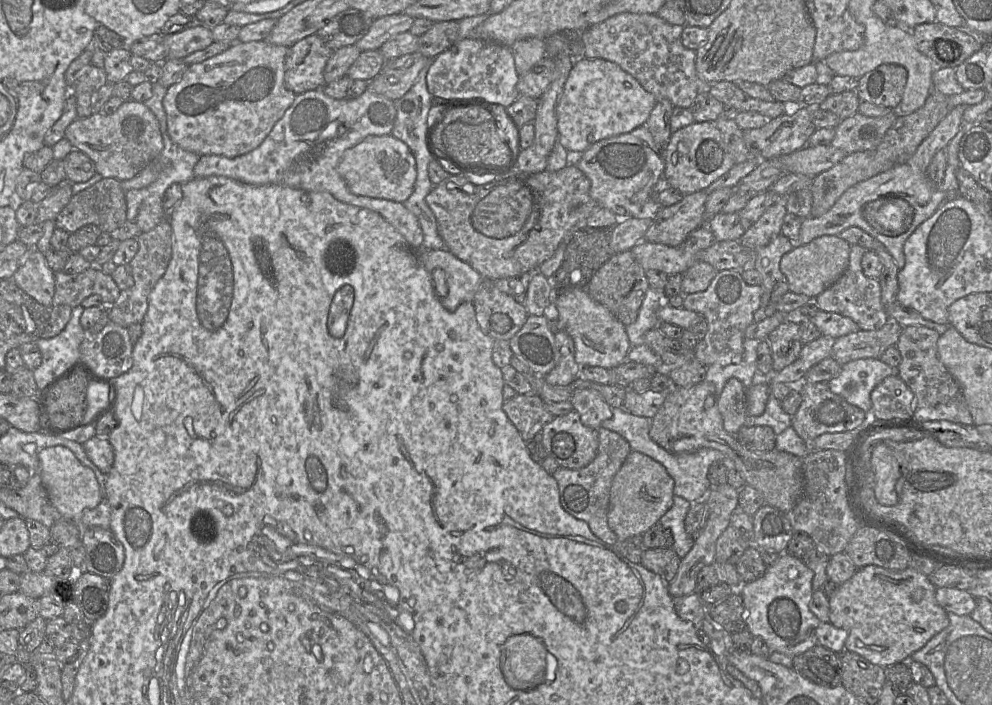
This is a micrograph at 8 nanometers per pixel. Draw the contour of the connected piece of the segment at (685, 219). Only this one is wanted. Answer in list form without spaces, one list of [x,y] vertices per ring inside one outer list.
[[[702,190],[684,195],[672,206],[661,207],[652,219],[644,240],[679,247],[692,231],[705,225],[707,198],[708,193]]]

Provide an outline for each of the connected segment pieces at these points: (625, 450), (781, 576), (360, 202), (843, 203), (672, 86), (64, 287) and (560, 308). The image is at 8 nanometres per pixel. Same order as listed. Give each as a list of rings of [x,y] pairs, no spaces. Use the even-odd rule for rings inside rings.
[[[600,427],[599,446],[594,460],[579,469],[559,467],[552,475],[559,488],[560,503],[565,511],[585,521],[592,533],[608,546],[616,546],[617,536],[608,525],[610,489],[614,476],[632,451],[629,443],[618,433]]]
[[[784,552],[774,564],[767,566],[761,578],[743,583],[737,589],[746,610],[746,628],[753,637],[762,638],[770,652],[794,657],[818,644],[816,629],[821,622],[809,608],[813,576],[801,559]]]
[[[323,89],[309,90],[296,95],[293,103],[257,148],[234,158],[219,155],[200,156],[194,167],[194,178],[224,176],[248,185],[278,184],[306,191],[326,191],[341,202],[377,212],[402,235],[410,247],[421,251],[423,249],[423,232],[419,221],[402,202],[353,194],[338,172],[338,164],[347,149],[358,144],[369,135],[389,135],[393,129],[395,117],[396,107],[394,101],[377,94],[372,89],[366,89],[359,97],[354,99],[339,100],[327,96]],[[331,122],[340,122],[339,134],[333,138],[324,139],[322,138],[322,130]]]
[[[909,163],[896,164],[848,188],[825,214],[802,219],[799,240],[791,243],[795,248],[821,236],[839,235],[849,227],[859,227],[887,249],[900,270],[905,265],[904,244],[907,238],[946,200],[947,194],[934,186],[927,173]]]
[[[619,13],[581,32],[584,56],[612,61],[636,78],[641,86],[657,100],[667,99],[674,107],[691,109],[695,98],[703,90],[703,85],[696,72],[696,51],[682,44],[683,29],[683,26],[672,25],[657,14]]]
[[[91,266],[79,274],[55,272],[53,306],[67,305],[74,308],[93,293],[93,284],[99,267]]]
[[[554,288],[553,304],[557,311],[556,329],[566,332],[573,339],[575,347],[574,357],[580,368],[592,366],[613,369],[627,360],[631,345],[625,325],[608,308],[595,301],[585,288],[564,289],[558,292]]]

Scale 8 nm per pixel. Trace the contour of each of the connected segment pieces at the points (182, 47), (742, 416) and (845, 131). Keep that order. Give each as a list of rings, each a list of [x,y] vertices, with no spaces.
[[[205,26],[189,28],[164,37],[168,59],[184,59],[214,42],[212,30]]]
[[[730,378],[718,396],[718,410],[724,429],[736,435],[744,425],[747,415],[747,388],[736,378]]]
[[[897,111],[885,116],[868,117],[857,112],[835,128],[831,145],[847,154],[876,149],[898,117]]]

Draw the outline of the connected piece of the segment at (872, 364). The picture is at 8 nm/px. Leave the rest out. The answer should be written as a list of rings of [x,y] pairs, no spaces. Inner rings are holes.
[[[864,358],[842,365],[840,373],[830,381],[830,390],[849,404],[870,414],[871,392],[884,378],[897,374],[893,368],[879,358]]]

